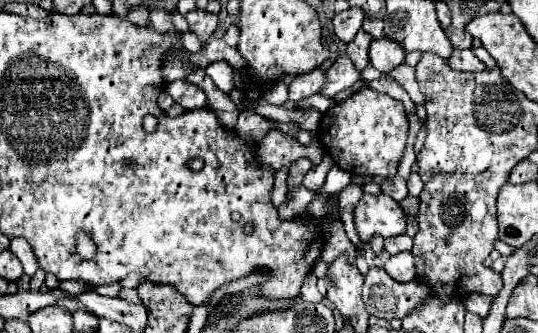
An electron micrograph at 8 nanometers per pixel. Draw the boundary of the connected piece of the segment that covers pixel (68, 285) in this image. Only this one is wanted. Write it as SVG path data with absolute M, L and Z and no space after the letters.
M66 280L63 282L60 282L59 288L71 295L80 294L87 289L88 285L81 281L74 281L74 280Z

